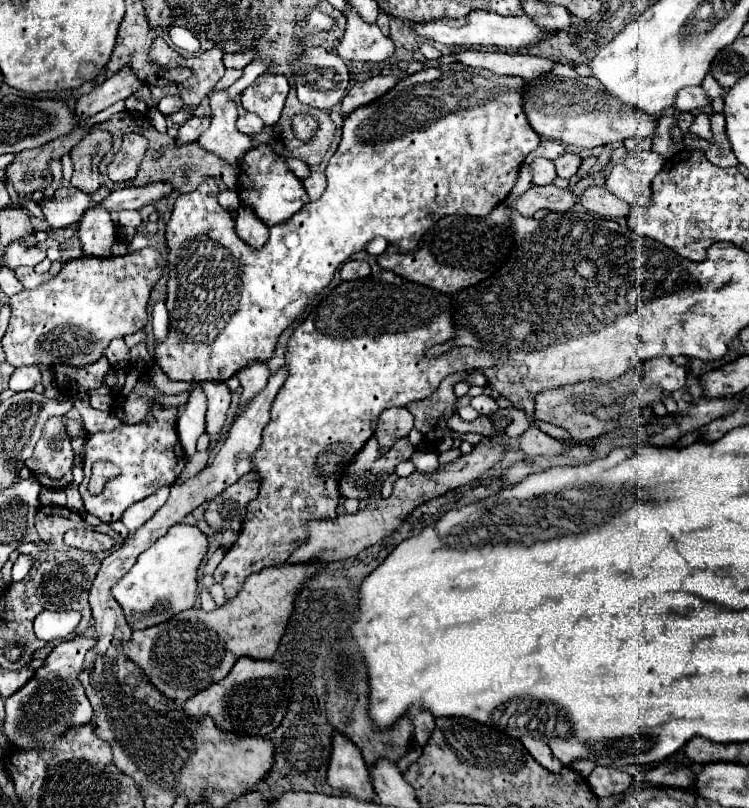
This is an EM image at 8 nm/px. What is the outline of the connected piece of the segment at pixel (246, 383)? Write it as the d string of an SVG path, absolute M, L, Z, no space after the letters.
M255 362L255 364L249 364L247 368L243 368L243 372L237 374L239 380L241 380L241 386L243 386L243 394L241 394L241 400L239 400L239 408L235 410L231 422L243 414L245 410L245 404L251 402L251 398L255 398L265 386L267 386L267 380L271 376L269 372L269 366L267 362Z

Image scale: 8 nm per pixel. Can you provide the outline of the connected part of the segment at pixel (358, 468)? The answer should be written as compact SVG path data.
M371 438L355 456L355 460L345 468L339 478L339 494L343 498L357 498L357 500L373 500L381 496L381 484L389 474L395 472L397 464L409 460L415 452L415 446L409 438L401 438L393 452L387 456L379 454L377 440Z

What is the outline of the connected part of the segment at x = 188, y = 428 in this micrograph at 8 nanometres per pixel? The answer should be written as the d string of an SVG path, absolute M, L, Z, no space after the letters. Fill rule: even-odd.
M197 384L191 388L189 402L181 410L177 420L177 434L187 456L195 454L195 444L199 436L205 432L205 412L207 412L207 396L201 384Z

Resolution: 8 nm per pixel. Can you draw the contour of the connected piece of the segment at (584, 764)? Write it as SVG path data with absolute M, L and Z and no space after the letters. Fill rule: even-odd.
M575 760L575 762L571 762L571 768L577 770L583 778L587 778L587 776L593 772L595 766L597 766L597 764L595 764L593 760Z

